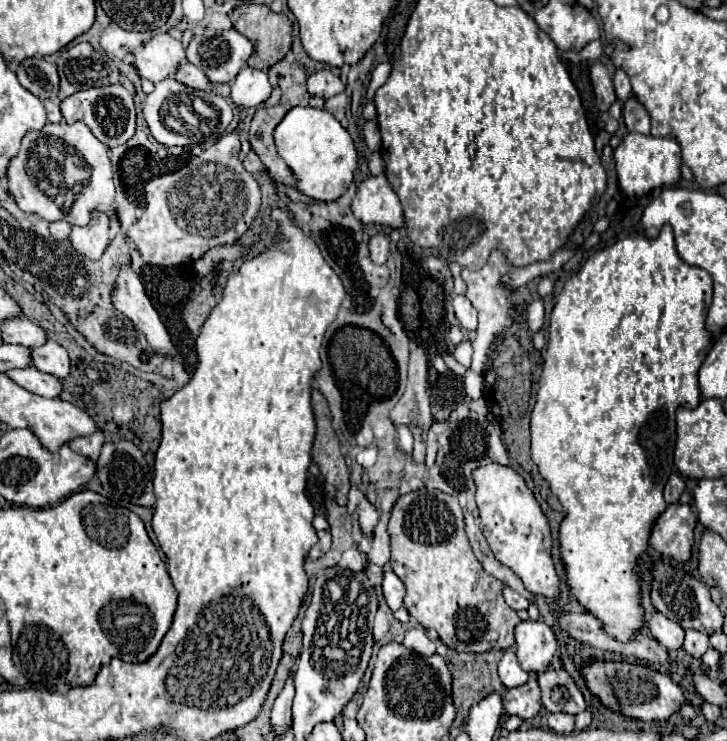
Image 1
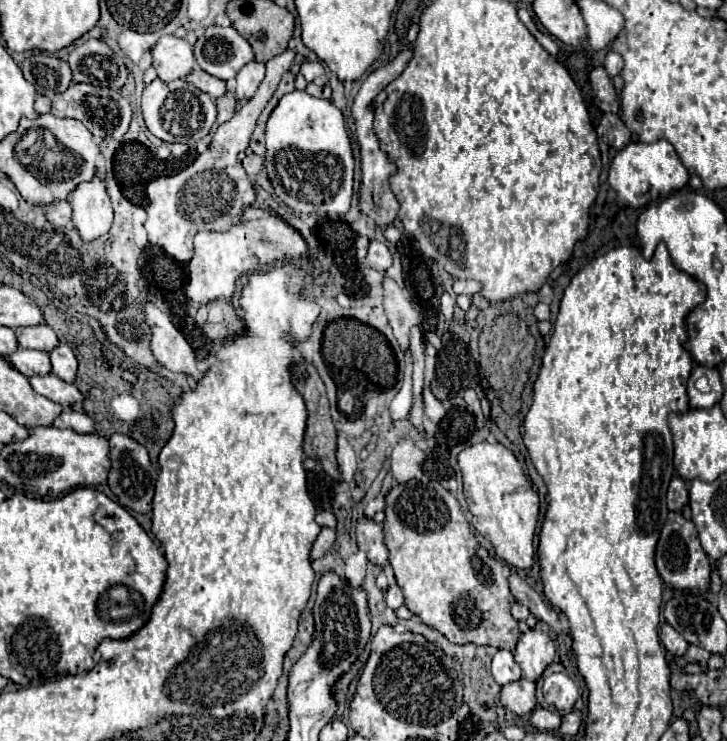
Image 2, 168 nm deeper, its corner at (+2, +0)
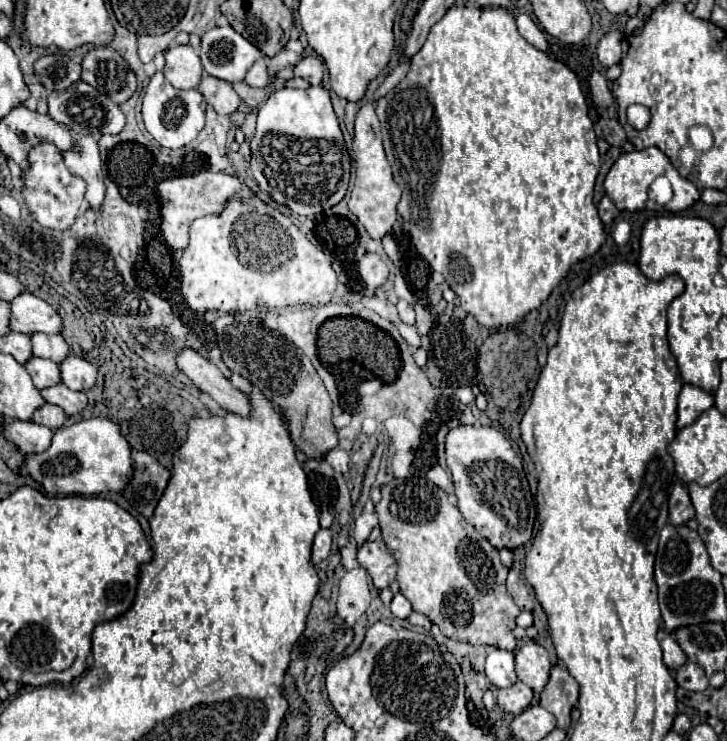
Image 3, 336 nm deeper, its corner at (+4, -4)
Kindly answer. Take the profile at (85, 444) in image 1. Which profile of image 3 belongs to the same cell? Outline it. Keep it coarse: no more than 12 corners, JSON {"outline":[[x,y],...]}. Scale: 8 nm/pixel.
{"outline":[[46,402],[32,420],[52,430],[64,424],[60,406]]}

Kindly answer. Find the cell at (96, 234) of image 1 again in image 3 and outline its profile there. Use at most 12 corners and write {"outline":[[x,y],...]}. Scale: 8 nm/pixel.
{"outline":[[80,136],[64,160],[88,182],[88,206],[100,208],[106,194],[100,150]]}

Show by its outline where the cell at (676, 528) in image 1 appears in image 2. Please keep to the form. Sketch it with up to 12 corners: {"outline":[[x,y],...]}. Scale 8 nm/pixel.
{"outline":[[668,512],[656,544],[662,580],[706,594],[710,560],[692,520]]}

